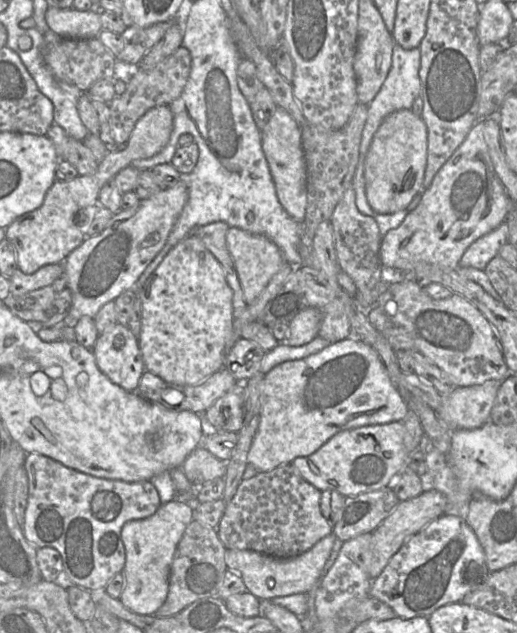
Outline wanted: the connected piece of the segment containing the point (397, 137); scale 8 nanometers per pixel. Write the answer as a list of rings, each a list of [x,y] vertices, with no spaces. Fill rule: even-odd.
[[[411,109],[387,115],[373,135],[364,160],[365,193],[370,207],[379,214],[407,208],[422,184],[427,163],[427,127]]]

